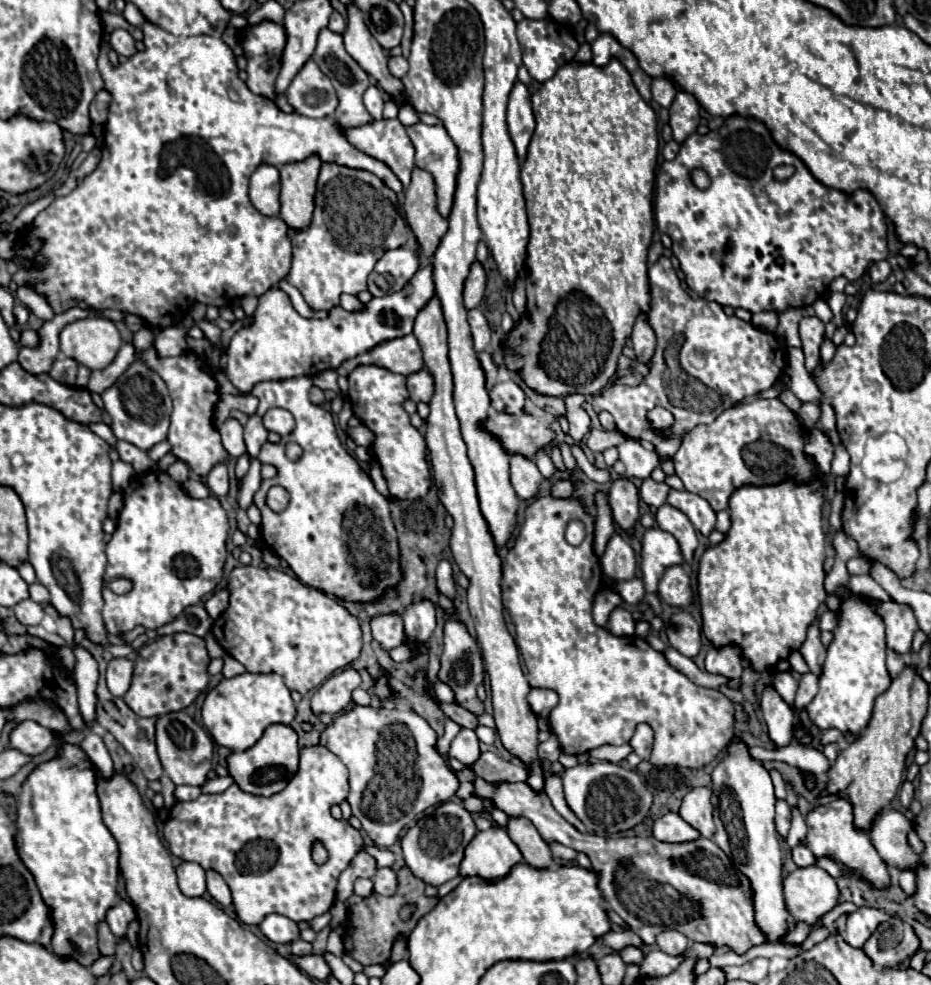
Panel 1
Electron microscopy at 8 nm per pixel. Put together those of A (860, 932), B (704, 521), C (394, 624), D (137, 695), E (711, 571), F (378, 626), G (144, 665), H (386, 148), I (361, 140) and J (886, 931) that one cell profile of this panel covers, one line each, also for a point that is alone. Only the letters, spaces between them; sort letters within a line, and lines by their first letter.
A
B
C F
D G
E
H I
J

